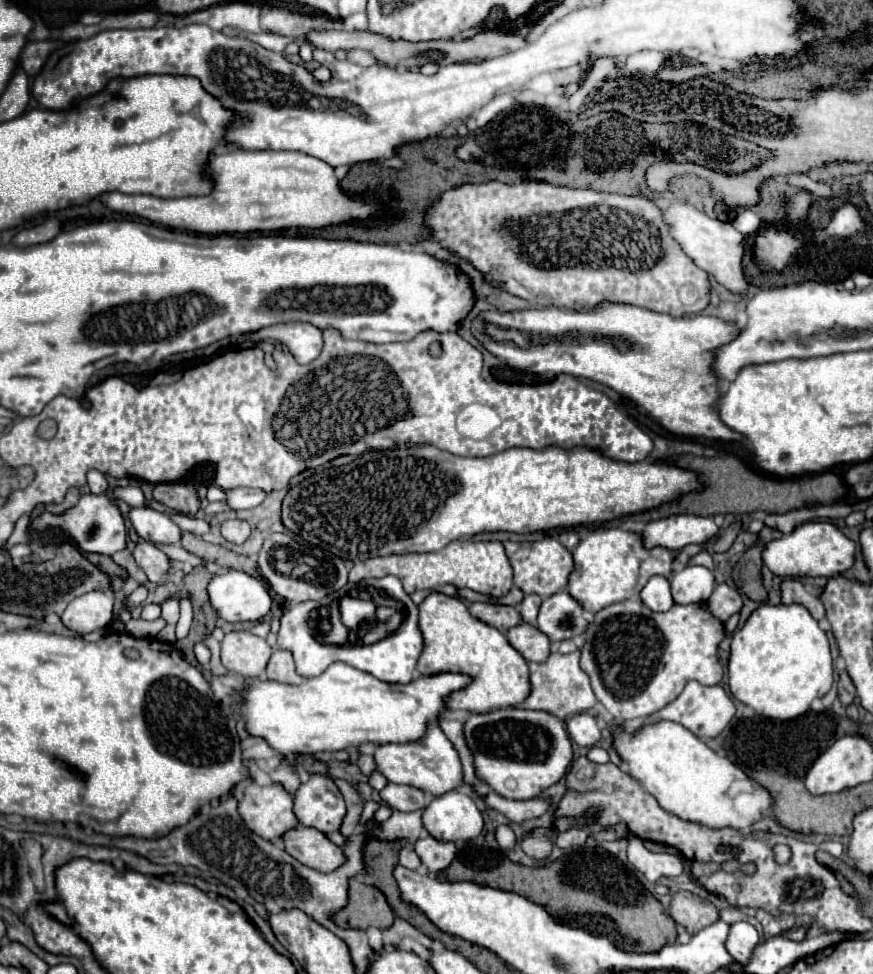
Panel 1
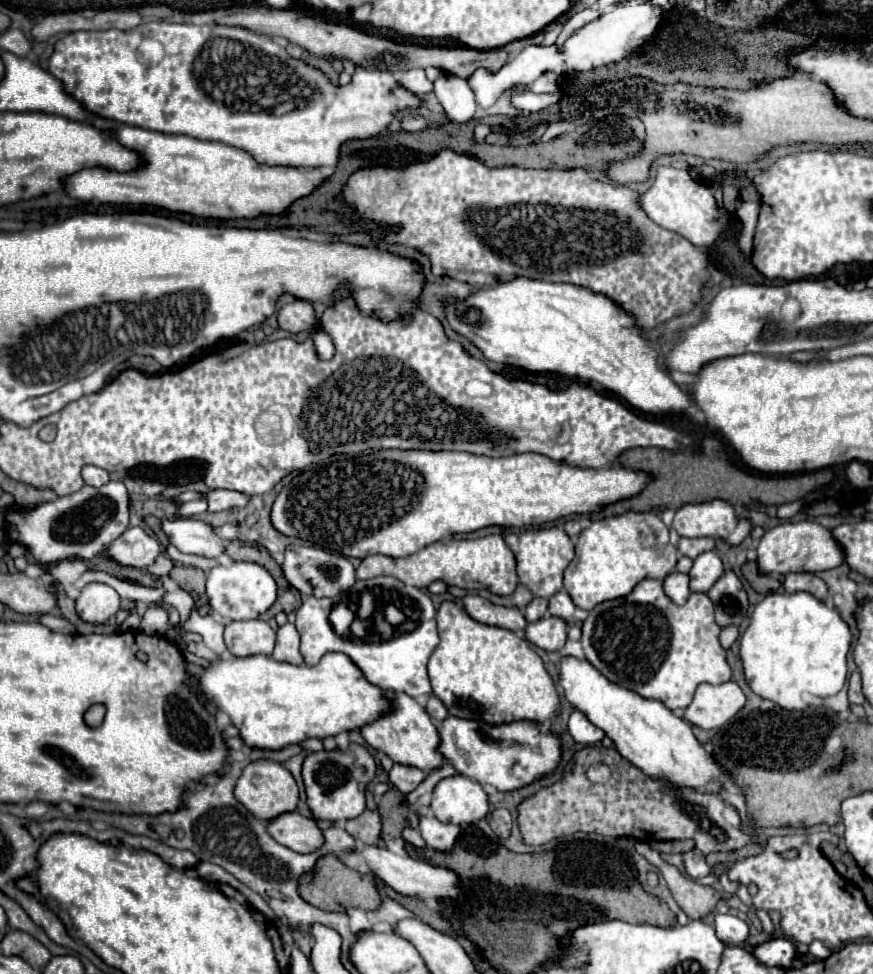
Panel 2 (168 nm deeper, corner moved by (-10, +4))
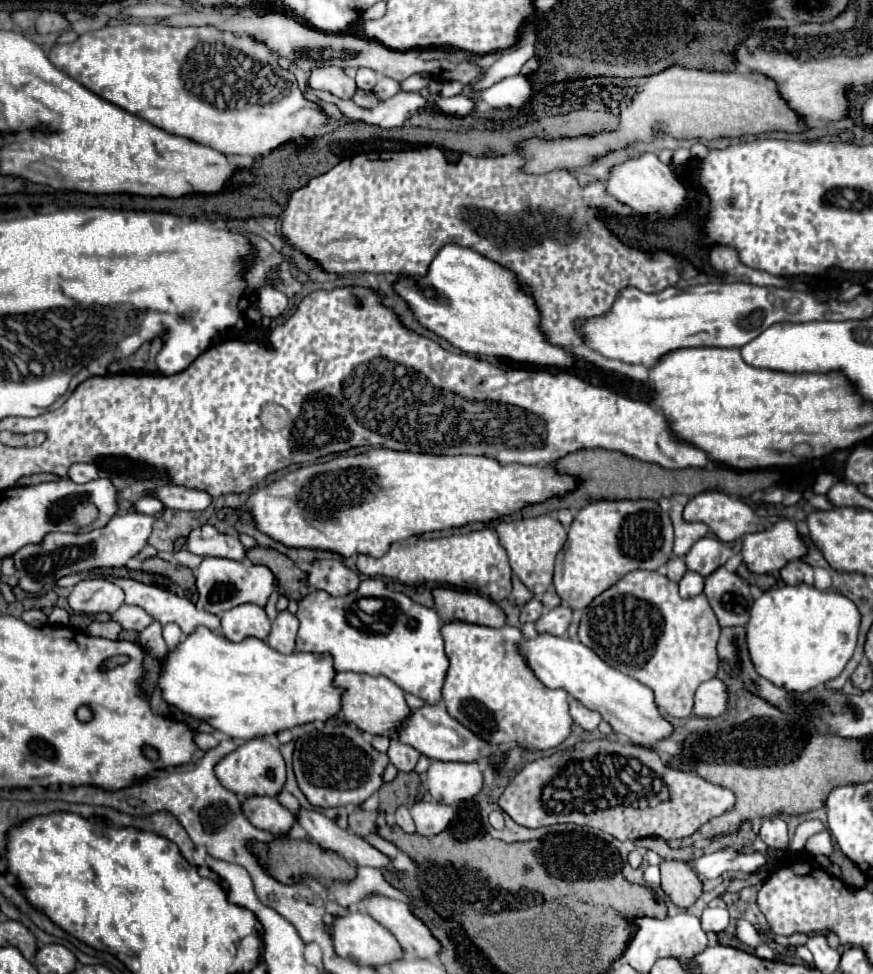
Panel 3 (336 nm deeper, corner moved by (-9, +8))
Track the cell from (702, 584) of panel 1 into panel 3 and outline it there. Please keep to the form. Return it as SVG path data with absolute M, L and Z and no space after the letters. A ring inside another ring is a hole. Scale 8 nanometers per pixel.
M700 538L692 550L684 556L688 570L698 572L700 576L710 576L718 566L724 566L730 556L734 556L738 548L728 548L718 538Z

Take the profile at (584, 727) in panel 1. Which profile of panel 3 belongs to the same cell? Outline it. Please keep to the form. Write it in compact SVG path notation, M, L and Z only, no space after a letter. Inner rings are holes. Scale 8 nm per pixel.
M570 698L570 716L572 716L572 720L574 720L576 724L580 724L582 730L586 730L586 732L596 730L598 724L600 724L600 720L602 720L598 712L584 708L584 706L582 706L578 700L574 700L574 698Z

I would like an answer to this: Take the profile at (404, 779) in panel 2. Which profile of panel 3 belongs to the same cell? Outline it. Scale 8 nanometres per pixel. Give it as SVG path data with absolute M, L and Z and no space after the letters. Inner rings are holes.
M390 740L388 758L396 766L398 772L412 772L414 766L416 766L416 762L418 762L418 758L420 758L420 752L414 750L408 744L402 744L398 740Z

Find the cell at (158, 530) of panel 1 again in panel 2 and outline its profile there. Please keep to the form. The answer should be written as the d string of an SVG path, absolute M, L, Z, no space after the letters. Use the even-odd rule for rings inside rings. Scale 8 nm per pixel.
M173 518L163 522L163 530L169 538L169 542L185 552L185 554L195 554L195 556L205 556L205 558L219 558L225 554L225 540L221 540L213 526L193 520L193 518Z

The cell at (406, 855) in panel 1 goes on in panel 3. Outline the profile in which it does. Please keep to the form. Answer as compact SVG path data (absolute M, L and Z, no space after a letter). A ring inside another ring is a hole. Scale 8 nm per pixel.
M400 806L395 813L395 824L398 825L404 832L408 834L414 834L416 828L414 828L414 820L410 816L410 810L406 806Z

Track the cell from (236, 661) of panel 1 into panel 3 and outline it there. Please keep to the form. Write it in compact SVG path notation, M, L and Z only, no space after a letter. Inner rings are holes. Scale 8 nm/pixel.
M242 604L234 610L228 610L222 616L222 636L230 642L242 642L246 638L260 638L266 640L270 634L270 620L264 608L254 604Z

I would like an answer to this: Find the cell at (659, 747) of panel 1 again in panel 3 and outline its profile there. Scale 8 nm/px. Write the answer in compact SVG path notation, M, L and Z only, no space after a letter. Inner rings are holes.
M540 634L538 638L526 640L520 646L520 652L526 656L528 666L534 670L534 674L540 678L544 686L564 688L572 698L582 702L586 708L598 710L602 718L612 726L614 734L630 738L632 744L654 750L658 742L662 742L674 732L674 726L658 712L654 692L638 680L608 666L588 646L574 642L570 638Z

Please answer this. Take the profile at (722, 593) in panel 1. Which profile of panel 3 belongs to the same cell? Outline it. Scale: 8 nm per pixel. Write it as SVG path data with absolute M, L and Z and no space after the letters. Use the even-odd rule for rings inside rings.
M724 566L718 568L714 574L710 574L706 578L704 594L706 594L706 598L708 598L708 602L710 602L710 606L712 606L712 610L714 610L714 614L716 614L722 628L726 628L726 626L744 626L748 622L750 608L752 608L754 600L752 600L752 594L750 594L750 586L738 574L728 572Z

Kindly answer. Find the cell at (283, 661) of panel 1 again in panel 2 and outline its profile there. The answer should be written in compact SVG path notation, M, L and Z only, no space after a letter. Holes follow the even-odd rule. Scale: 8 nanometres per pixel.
M283 624L277 630L277 642L275 650L271 654L275 660L291 662L291 664L303 664L303 656L299 652L299 634L293 624Z

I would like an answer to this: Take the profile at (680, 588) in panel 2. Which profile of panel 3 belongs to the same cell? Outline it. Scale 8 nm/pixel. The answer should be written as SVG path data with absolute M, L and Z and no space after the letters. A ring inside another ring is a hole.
M688 570L688 572L682 576L682 580L678 582L678 586L680 586L680 596L682 596L682 598L692 598L692 596L698 596L698 594L702 592L702 588L704 588L704 578L702 578L700 574Z

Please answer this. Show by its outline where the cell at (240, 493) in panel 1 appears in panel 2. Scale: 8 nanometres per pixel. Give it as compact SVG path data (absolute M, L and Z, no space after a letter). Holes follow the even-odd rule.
M209 490L205 492L205 502L209 512L223 512L229 508L241 508L249 502L249 496L233 490Z

